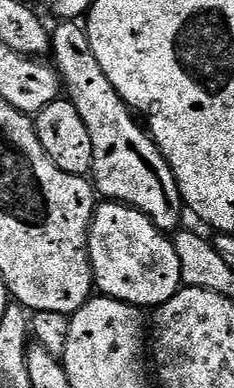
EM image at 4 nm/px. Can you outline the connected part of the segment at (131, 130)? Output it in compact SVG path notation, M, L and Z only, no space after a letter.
M60 21L55 24L57 27L53 26L51 28L52 32L52 50L50 52L51 58L56 58L54 60L54 66L56 72L60 74L60 81L63 90L66 92L67 99L74 105L74 109L78 109L79 115L82 116L82 121L86 121L86 130L90 132L90 141L94 144L94 165L90 172L90 178L99 194L103 196L105 200L111 201L113 203L124 203L128 207L133 207L138 209L146 217L150 217L150 221L162 232L165 233L175 233L181 230L182 224L180 223L186 216L186 208L184 206L184 198L180 196L180 190L178 185L174 181L174 173L170 167L165 163L162 153L156 147L156 141L152 138L151 134L143 126L140 127L136 124L137 116L133 114L127 103L125 103L122 96L114 89L114 85L110 85L110 77L106 77L106 73L102 73L102 65L98 65L98 57L94 57L94 49L90 49L90 41L88 40L87 30L79 22L76 21Z

